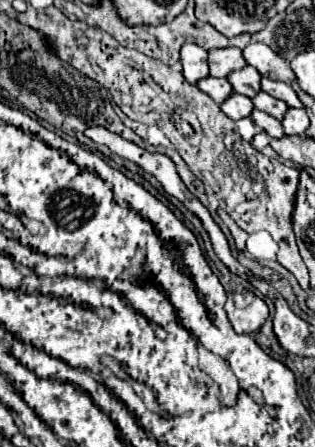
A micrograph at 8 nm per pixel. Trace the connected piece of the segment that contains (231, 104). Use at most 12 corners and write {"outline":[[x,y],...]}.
{"outline":[[232,93],[220,109],[230,119],[252,113],[250,97]]}

